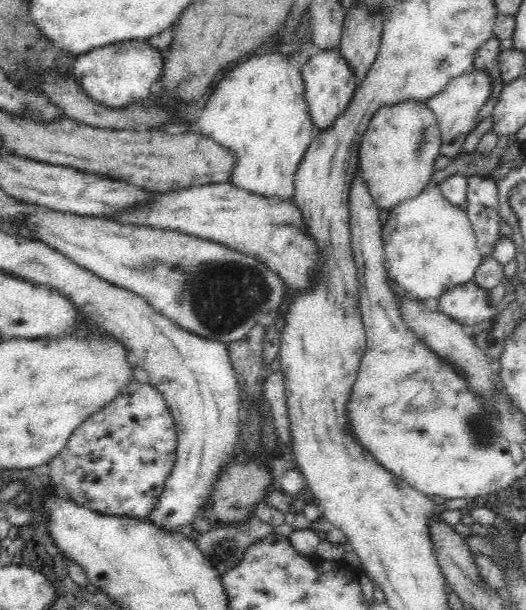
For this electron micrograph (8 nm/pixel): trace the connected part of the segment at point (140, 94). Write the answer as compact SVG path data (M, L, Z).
M124 40L113 44L97 47L86 54L77 55L73 64L71 74L81 87L85 95L91 97L93 103L113 109L122 109L131 105L140 104L146 100L149 88L159 80L163 70L163 56L161 50L155 49L143 40Z

